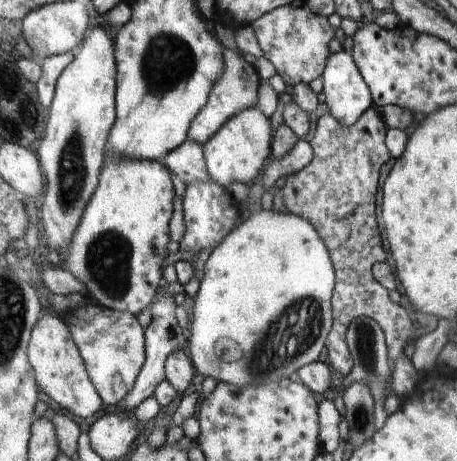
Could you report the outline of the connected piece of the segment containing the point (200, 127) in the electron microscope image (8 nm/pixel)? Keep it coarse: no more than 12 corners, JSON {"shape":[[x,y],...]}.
{"shape":[[224,48],[224,70],[187,138],[202,145],[255,105],[261,78],[241,52]]}

